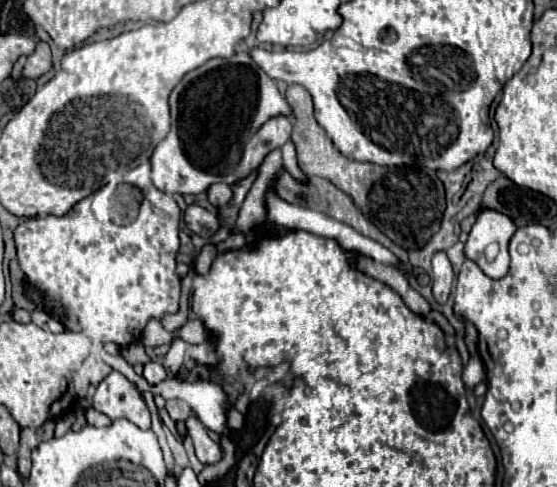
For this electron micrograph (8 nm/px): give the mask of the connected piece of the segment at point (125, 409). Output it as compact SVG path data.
M112 370L96 388L94 408L110 418L126 418L138 428L150 428L150 412L138 392L138 388L120 372Z

